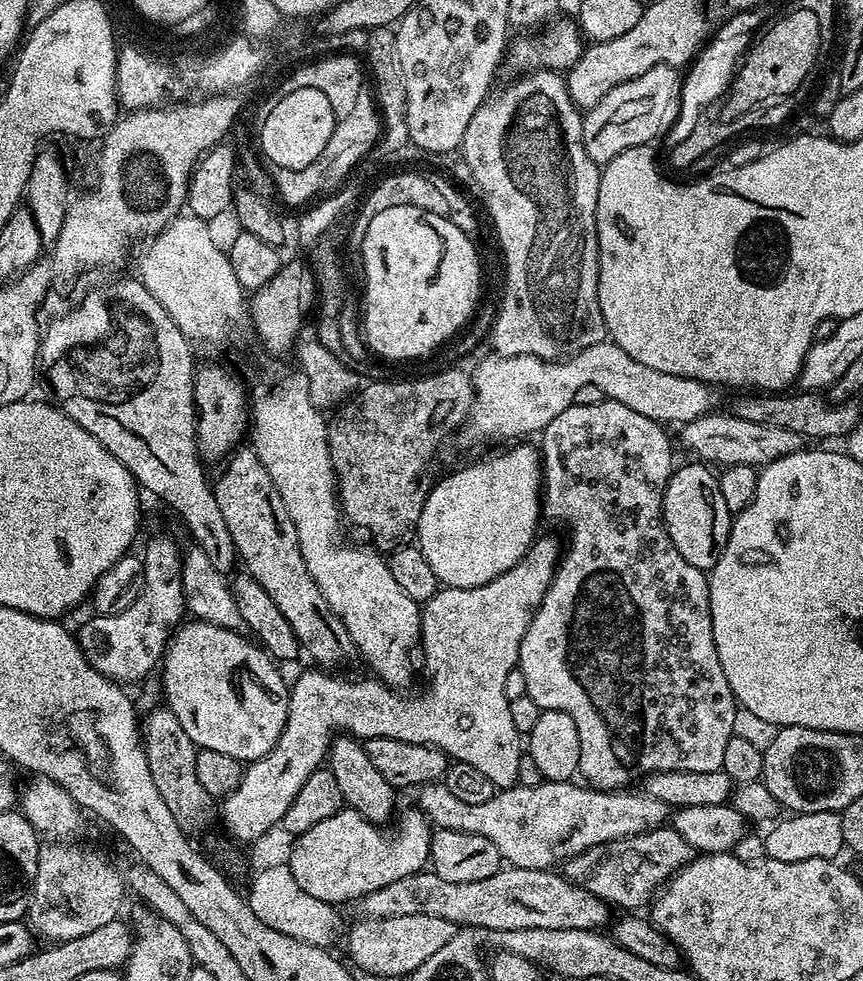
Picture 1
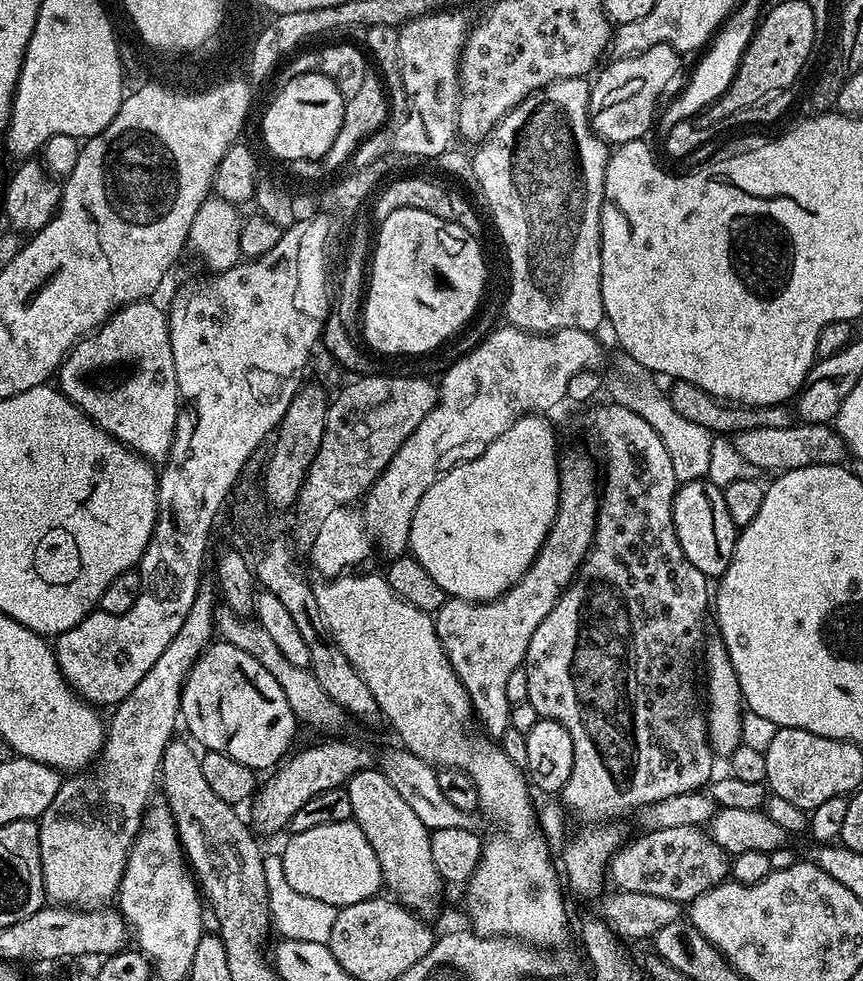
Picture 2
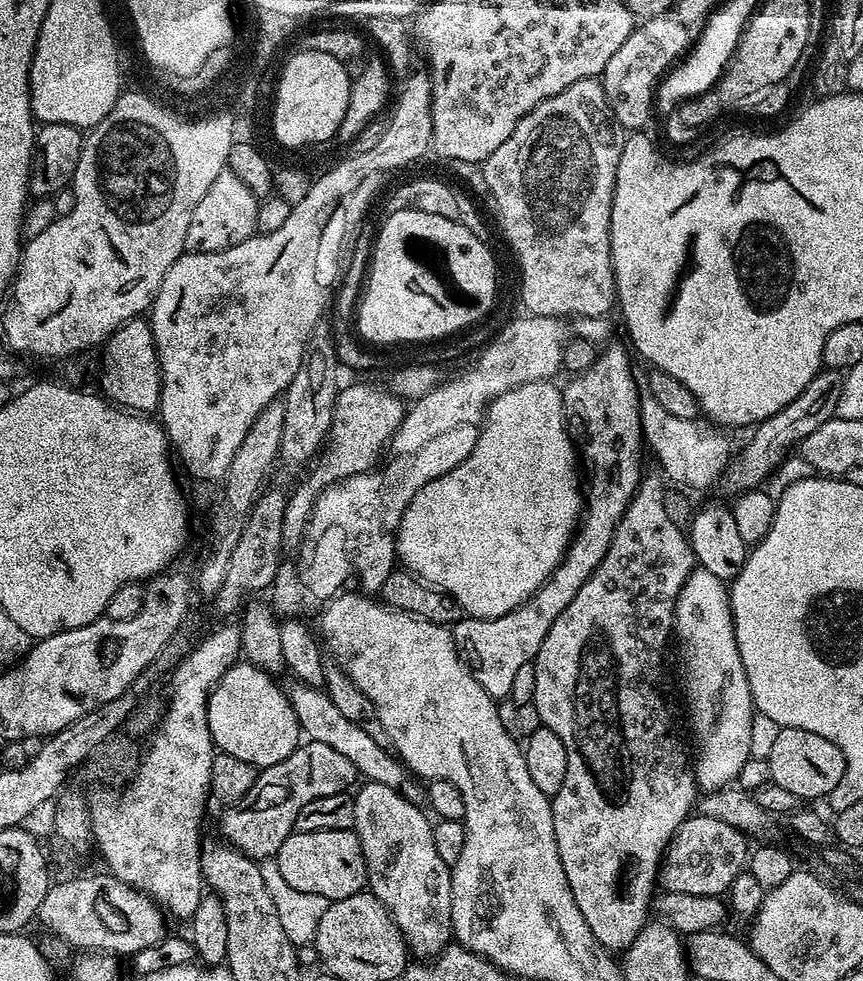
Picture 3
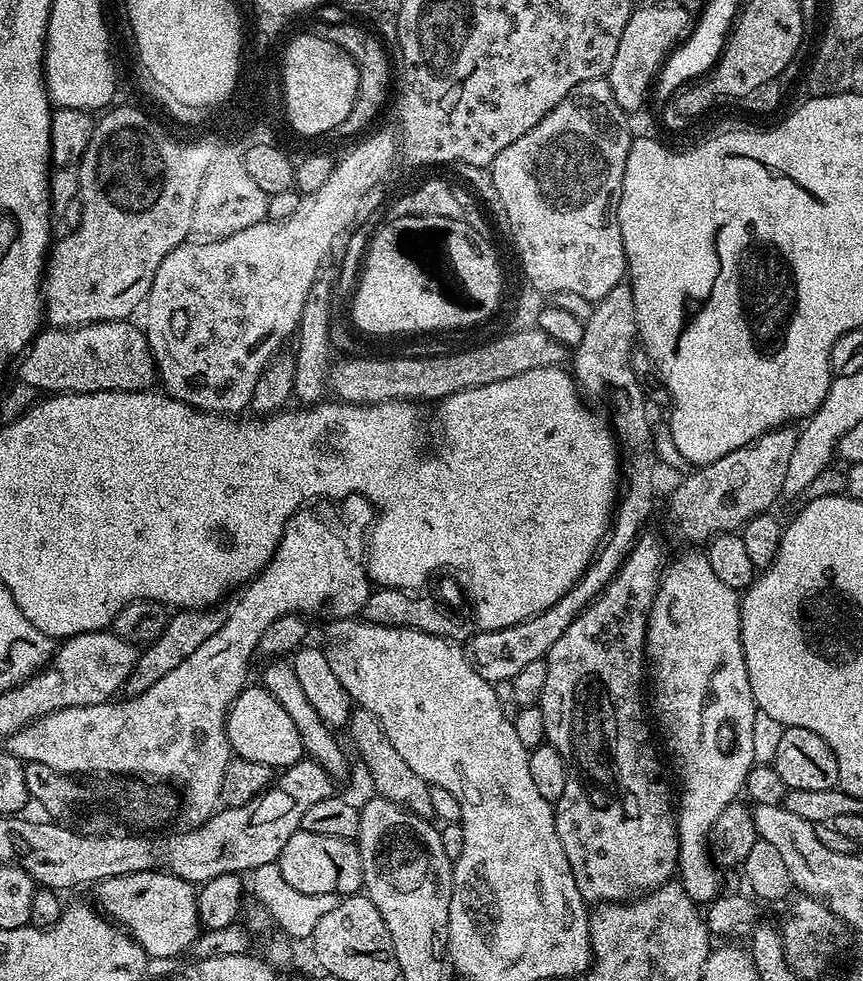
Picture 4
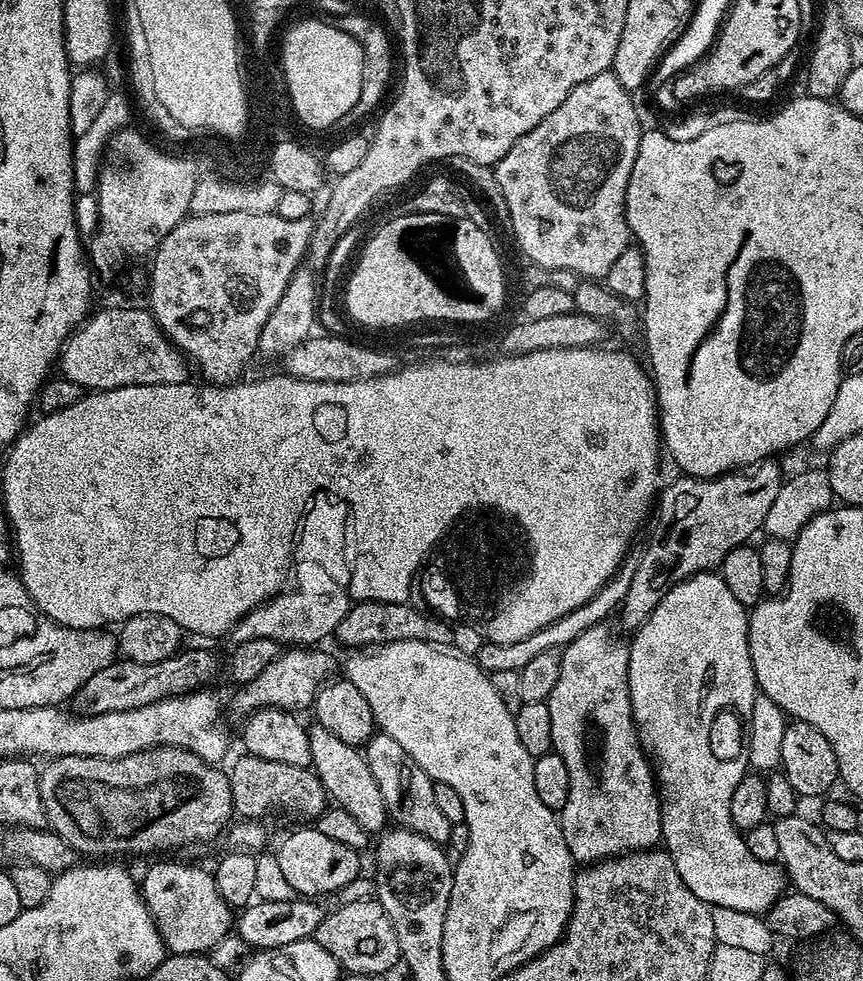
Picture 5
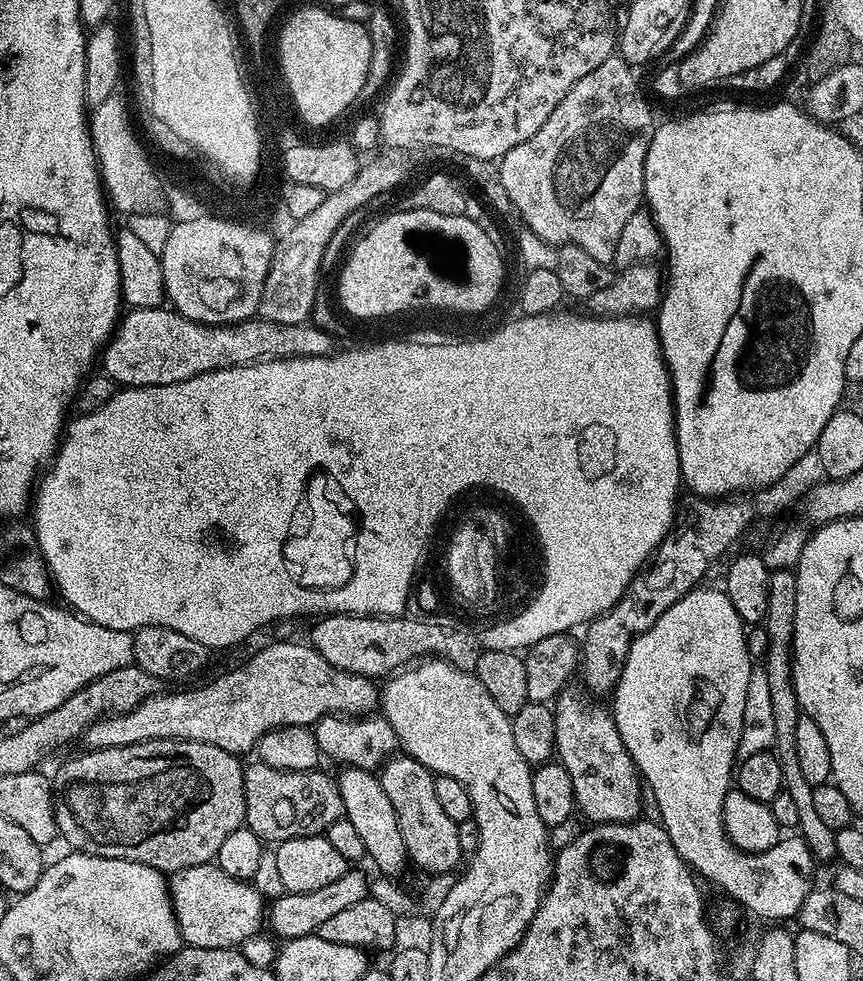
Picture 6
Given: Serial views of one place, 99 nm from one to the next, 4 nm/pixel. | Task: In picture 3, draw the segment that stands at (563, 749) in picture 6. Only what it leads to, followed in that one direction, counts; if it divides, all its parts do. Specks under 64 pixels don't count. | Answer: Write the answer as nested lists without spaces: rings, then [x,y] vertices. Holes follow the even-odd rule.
[[[648,474],[641,479],[640,488],[634,494],[634,498],[630,502],[626,514],[622,514],[622,522],[618,522],[618,530],[614,532],[614,542],[610,544],[610,550],[606,552],[606,558],[602,560],[598,566],[598,570],[594,570],[594,574],[586,580],[586,586],[582,586],[582,590],[578,590],[578,595],[574,598],[574,602],[570,602],[570,606],[566,606],[566,610],[562,610],[562,614],[558,614],[554,626],[550,626],[550,632],[546,634],[546,638],[542,638],[542,646],[538,650],[535,660],[532,661],[532,665],[534,666],[534,698],[532,699],[532,703],[536,705],[536,709],[540,715],[541,725],[550,730],[554,730],[554,734],[558,734],[558,738],[562,738],[562,746],[566,746],[566,782],[562,782],[562,790],[558,790],[558,794],[551,797],[552,817],[554,818],[554,838],[558,842],[558,858],[562,858],[562,870],[566,872],[566,882],[570,886],[570,894],[574,896],[574,902],[578,906],[578,910],[582,910],[582,918],[586,918],[586,926],[590,928],[597,942],[612,954],[623,953],[625,949],[629,948],[634,942],[637,932],[649,919],[652,898],[658,888],[658,873],[661,871],[662,861],[668,843],[672,840],[673,834],[675,834],[675,832],[682,826],[682,822],[688,819],[690,813],[693,811],[694,803],[698,798],[698,785],[696,782],[696,775],[693,772],[693,765],[690,763],[689,757],[688,760],[684,757],[684,752],[680,749],[680,744],[676,741],[675,734],[672,733],[672,720],[668,717],[667,710],[664,709],[664,696],[660,693],[660,667],[664,664],[664,647],[668,644],[668,635],[671,637],[674,632],[673,605],[679,596],[679,592],[683,588],[683,584],[687,581],[688,576],[691,575],[694,569],[694,557],[692,555],[692,546],[688,542],[688,537],[685,534],[685,531],[680,530],[678,526],[674,526],[674,524],[670,522],[668,515],[665,513],[665,507],[663,506],[663,492],[666,484],[659,475],[656,476]]]

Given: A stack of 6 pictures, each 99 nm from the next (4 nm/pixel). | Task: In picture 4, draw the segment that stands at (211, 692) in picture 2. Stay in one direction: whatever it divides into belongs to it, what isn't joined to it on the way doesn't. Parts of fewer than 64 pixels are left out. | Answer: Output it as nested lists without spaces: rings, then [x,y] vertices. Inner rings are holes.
[[[263,686],[245,687],[228,711],[226,730],[233,753],[241,760],[262,762],[273,770],[283,770],[305,759],[302,738],[298,738],[298,726],[290,719],[290,714]]]

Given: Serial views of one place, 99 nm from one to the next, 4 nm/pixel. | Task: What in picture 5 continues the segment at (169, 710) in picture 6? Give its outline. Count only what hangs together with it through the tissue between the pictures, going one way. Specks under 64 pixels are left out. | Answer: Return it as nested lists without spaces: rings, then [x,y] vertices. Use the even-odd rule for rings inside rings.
[[[292,646],[281,651],[280,656],[274,658],[274,662],[266,666],[266,670],[262,670],[262,674],[258,674],[252,682],[241,684],[235,689],[236,697],[232,700],[233,710],[240,715],[240,718],[244,718],[260,708],[311,709],[318,690],[338,672],[338,660],[336,664],[334,657],[316,651],[320,650],[312,646]]]

